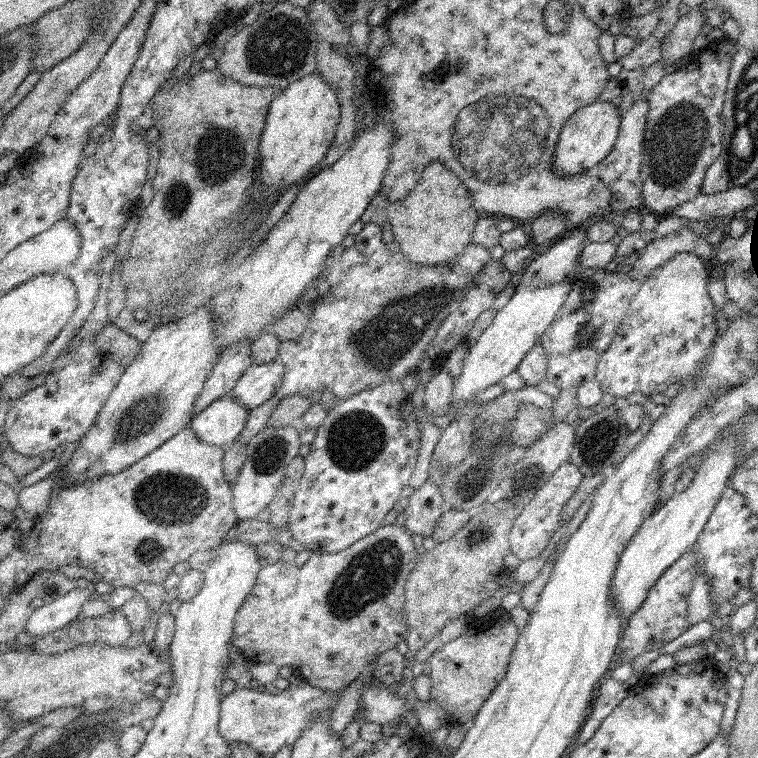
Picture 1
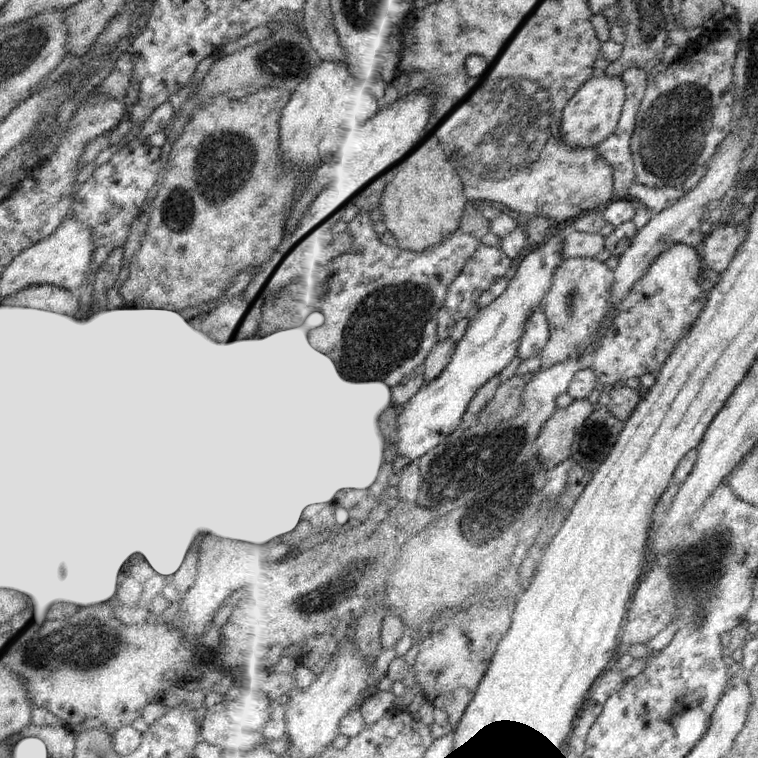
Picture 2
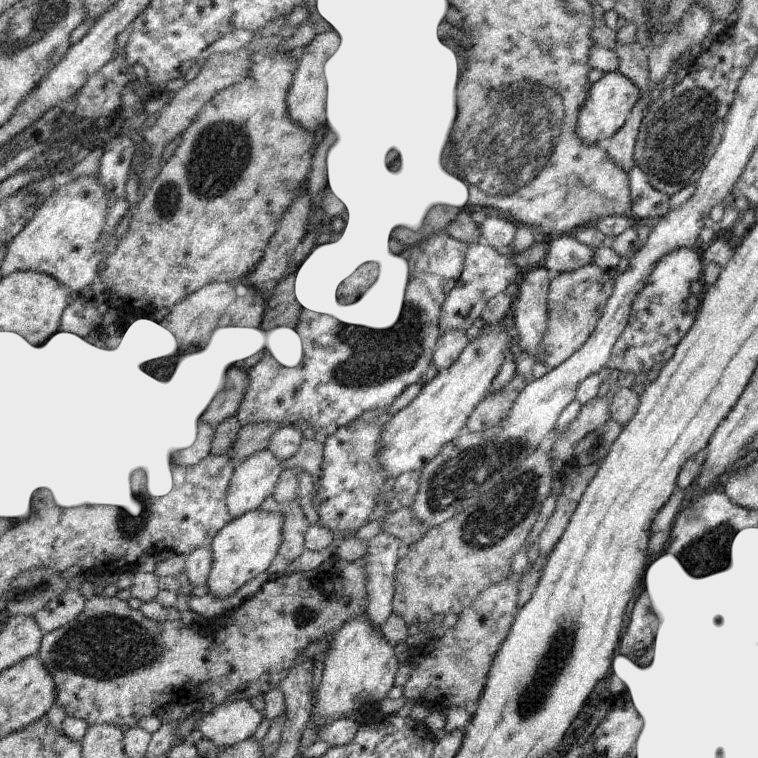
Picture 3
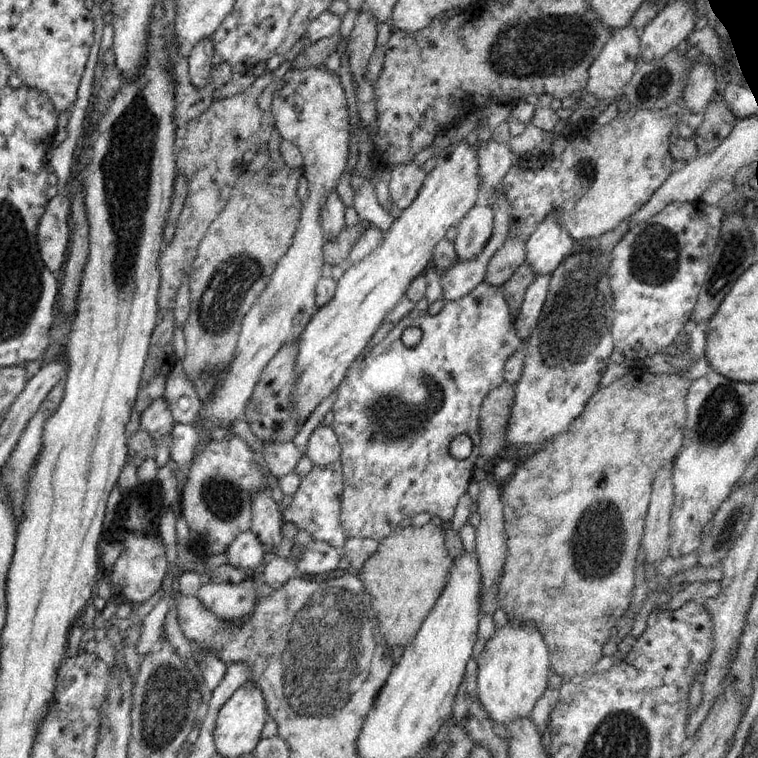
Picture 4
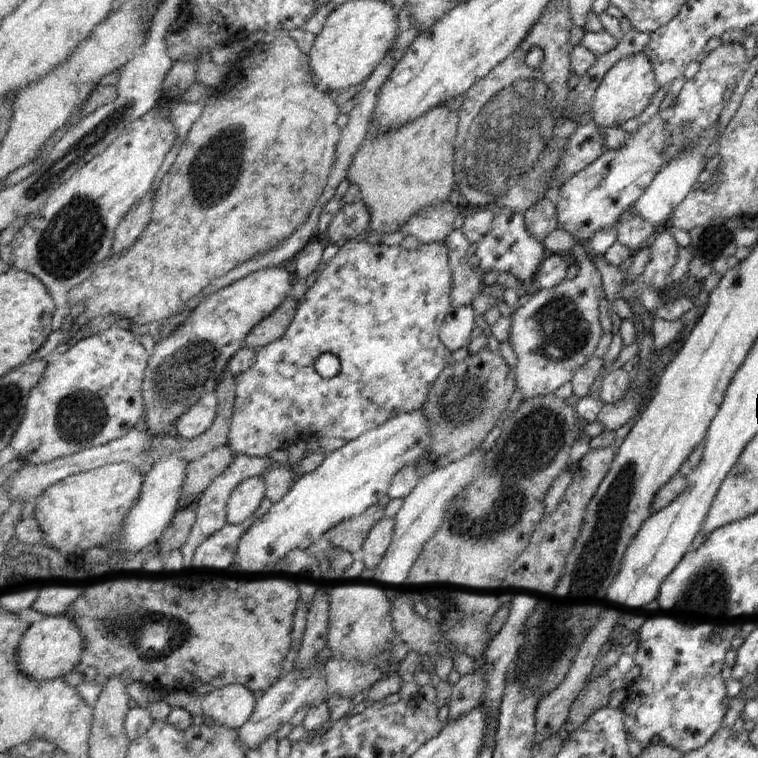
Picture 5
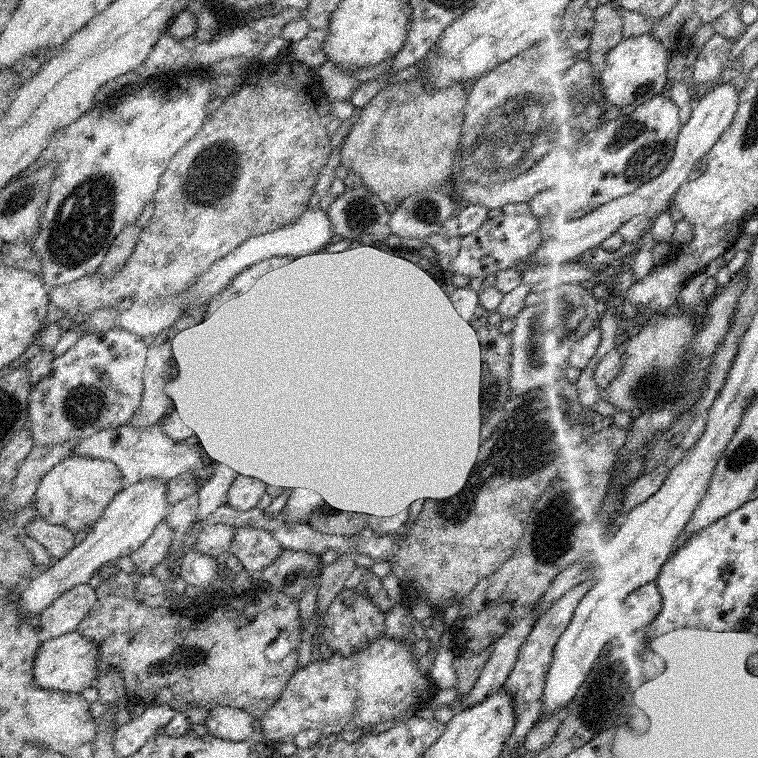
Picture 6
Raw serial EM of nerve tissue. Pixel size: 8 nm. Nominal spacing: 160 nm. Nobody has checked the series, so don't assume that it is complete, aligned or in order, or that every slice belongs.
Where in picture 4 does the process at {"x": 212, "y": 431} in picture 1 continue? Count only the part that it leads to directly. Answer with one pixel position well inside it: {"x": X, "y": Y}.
{"x": 548, "y": 244}

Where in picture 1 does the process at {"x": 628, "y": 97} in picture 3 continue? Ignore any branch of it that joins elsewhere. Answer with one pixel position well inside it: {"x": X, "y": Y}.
{"x": 590, "y": 137}

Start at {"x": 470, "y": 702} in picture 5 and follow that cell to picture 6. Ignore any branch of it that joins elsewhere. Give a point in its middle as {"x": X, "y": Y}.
{"x": 505, "y": 658}

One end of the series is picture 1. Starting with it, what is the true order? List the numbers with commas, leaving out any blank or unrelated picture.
1, 2, 3, 4, 5, 6

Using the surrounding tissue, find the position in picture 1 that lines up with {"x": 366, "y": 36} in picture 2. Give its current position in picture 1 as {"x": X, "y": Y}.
{"x": 358, "y": 25}

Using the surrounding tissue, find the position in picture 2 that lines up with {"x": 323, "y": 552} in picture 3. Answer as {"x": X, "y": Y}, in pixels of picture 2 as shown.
{"x": 318, "y": 542}

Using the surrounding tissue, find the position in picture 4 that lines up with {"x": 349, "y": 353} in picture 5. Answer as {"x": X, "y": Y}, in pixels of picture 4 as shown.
{"x": 419, "y": 405}

